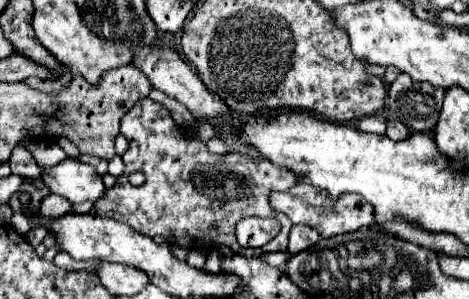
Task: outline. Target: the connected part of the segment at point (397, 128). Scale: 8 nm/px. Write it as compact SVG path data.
M388 123L386 135L390 139L394 139L394 141L402 141L402 139L406 139L410 135L410 129L406 125L402 125L402 123Z

